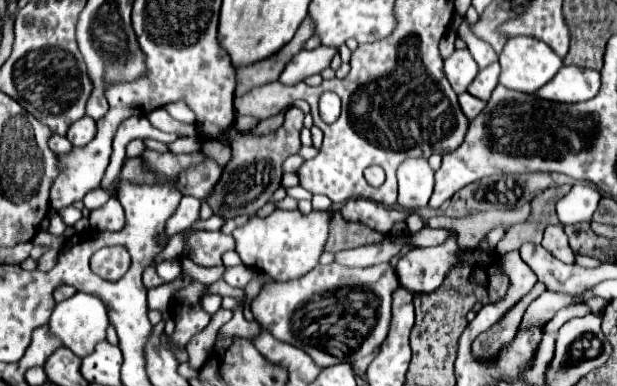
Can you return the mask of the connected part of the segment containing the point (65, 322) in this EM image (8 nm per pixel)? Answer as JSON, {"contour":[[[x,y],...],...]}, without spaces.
{"contour":[[[76,292],[72,298],[58,302],[54,306],[52,318],[50,318],[50,332],[58,336],[66,348],[70,348],[76,356],[86,356],[94,346],[106,338],[108,328],[108,310],[100,302],[100,298],[94,298],[86,292]]]}

